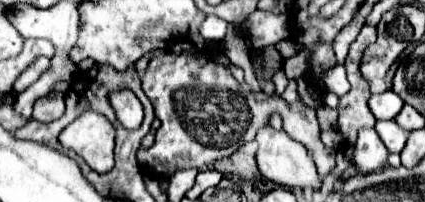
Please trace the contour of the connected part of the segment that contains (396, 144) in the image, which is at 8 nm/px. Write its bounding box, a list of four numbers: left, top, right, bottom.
[375,120,409,152]

